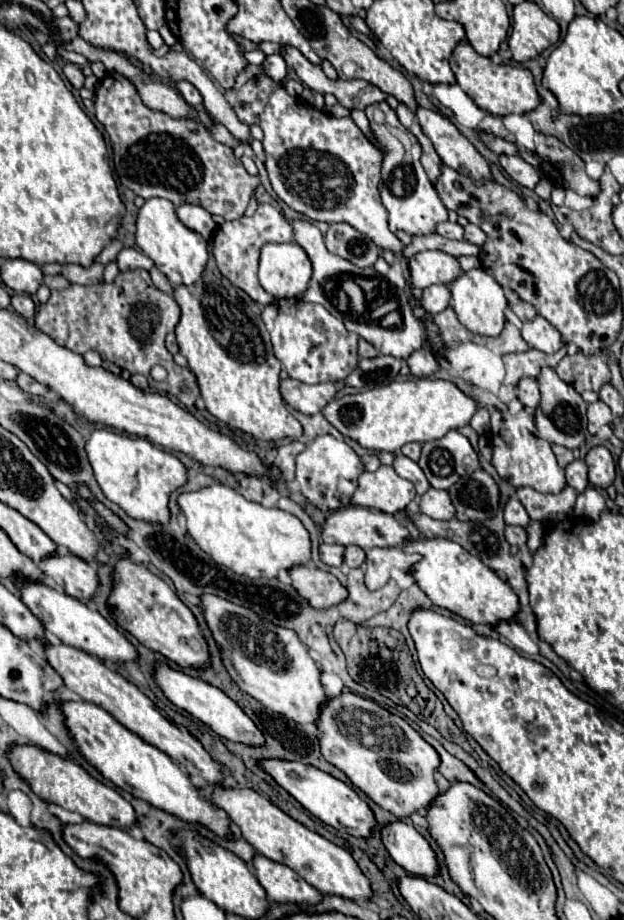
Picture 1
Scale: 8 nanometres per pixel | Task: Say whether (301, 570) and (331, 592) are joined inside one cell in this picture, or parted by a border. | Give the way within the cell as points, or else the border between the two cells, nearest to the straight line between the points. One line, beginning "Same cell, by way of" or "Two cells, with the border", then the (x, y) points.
Same cell, by way of (317, 582)

